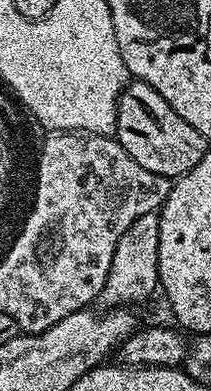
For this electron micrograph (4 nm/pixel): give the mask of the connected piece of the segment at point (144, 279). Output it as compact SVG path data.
M156 212L142 214L130 222L126 234L118 238L118 246L114 250L114 258L110 261L110 274L106 274L106 282L98 297L101 309L136 306L157 291L160 275L158 274L158 230L160 218Z

